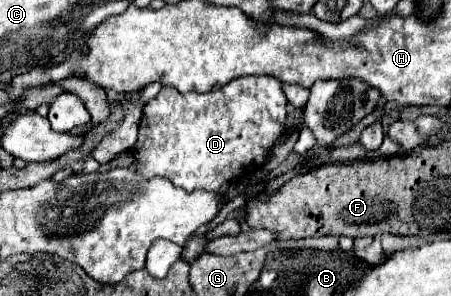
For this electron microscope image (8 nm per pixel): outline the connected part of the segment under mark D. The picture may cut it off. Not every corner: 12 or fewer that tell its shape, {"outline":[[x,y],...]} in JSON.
{"outline":[[163,86],[143,108],[135,172],[219,192],[289,136],[281,86]]}

